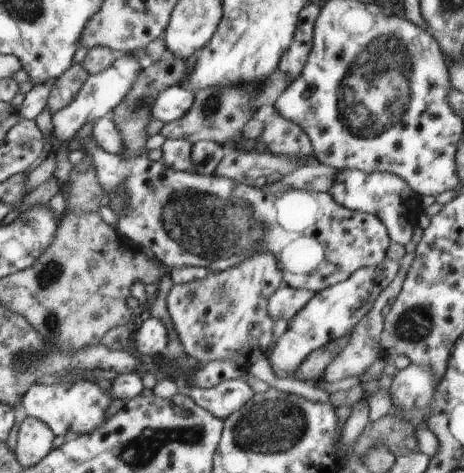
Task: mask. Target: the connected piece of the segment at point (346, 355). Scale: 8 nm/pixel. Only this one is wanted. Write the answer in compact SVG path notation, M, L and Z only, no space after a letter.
M405 253L402 260L399 261L398 275L394 277L392 282L380 292L380 296L376 299L374 306L370 309L367 315L363 316L363 319L355 326L353 335L351 336L351 342L348 346L342 350L323 372L322 381L334 382L342 380L347 376L355 375L361 380L363 374L370 368L370 365L376 360L378 354L381 352L381 332L383 331L384 317L382 317L381 311L387 304L388 300L397 297L402 289L403 281L405 280L406 273L411 267L414 260L415 253Z

